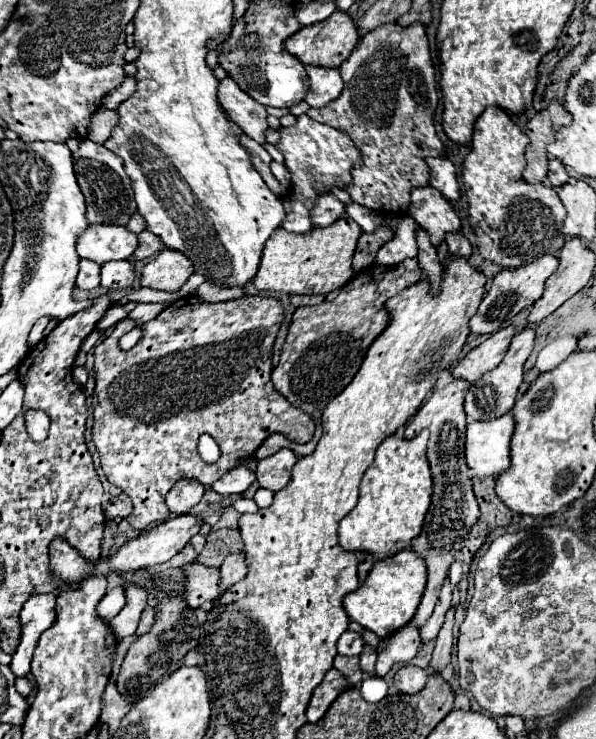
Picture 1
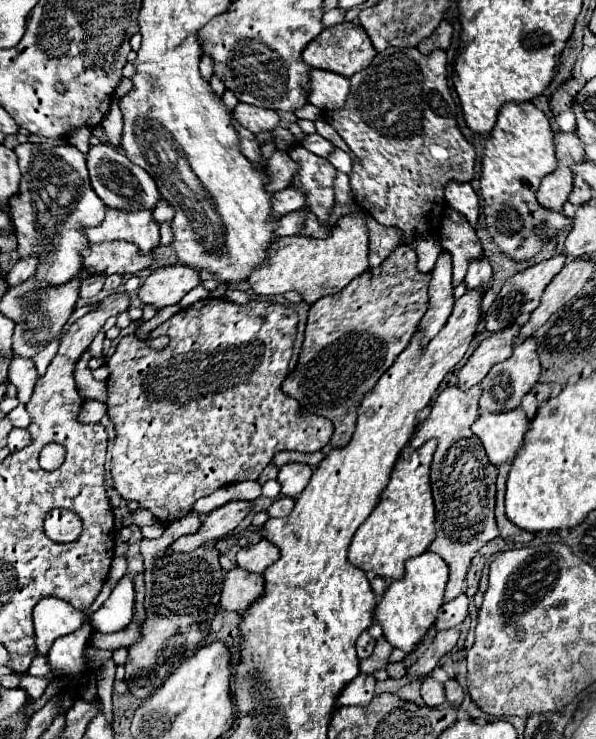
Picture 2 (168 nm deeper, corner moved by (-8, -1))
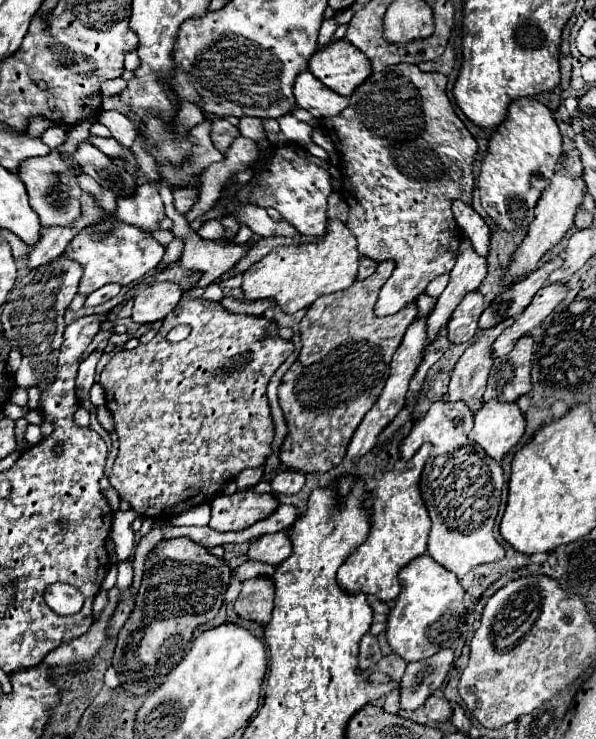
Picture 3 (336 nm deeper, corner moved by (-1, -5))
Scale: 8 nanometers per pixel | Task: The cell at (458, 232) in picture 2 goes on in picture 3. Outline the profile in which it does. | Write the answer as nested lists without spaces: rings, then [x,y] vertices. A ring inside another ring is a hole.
[[[461,238],[459,250],[457,250],[457,260],[451,270],[451,280],[449,280],[447,288],[443,290],[443,294],[437,298],[435,310],[427,320],[429,342],[435,338],[437,330],[451,318],[451,314],[457,308],[457,304],[461,302],[461,298],[467,292],[479,288],[485,274],[487,274],[487,260],[475,252],[475,248],[471,246],[471,240]]]

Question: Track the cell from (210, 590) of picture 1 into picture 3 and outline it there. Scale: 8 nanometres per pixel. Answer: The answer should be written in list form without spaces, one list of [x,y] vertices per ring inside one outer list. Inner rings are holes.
[[[259,576],[253,580],[245,580],[241,594],[237,596],[233,608],[239,618],[253,620],[265,624],[271,618],[273,610],[273,582],[271,578]]]

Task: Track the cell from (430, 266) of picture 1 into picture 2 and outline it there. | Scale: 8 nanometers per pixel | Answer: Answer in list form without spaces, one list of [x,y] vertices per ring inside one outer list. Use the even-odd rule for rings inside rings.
[[[442,252],[436,260],[436,268],[430,278],[428,294],[430,294],[430,304],[418,324],[418,330],[424,334],[424,340],[422,340],[424,348],[444,328],[444,324],[448,322],[448,318],[452,314],[452,306],[454,306],[452,260],[450,260],[448,252]]]

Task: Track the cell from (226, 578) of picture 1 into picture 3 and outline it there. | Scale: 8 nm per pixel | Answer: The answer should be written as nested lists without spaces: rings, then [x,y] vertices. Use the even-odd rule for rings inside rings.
[[[275,532],[275,534],[265,534],[257,538],[247,552],[249,560],[257,560],[263,564],[279,566],[285,558],[291,554],[291,542],[287,538],[287,532]]]

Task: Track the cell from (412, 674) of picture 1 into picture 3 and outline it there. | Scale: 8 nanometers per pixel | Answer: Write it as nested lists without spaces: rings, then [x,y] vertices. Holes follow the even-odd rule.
[[[435,694],[431,698],[427,698],[423,710],[425,710],[427,718],[435,720],[435,722],[445,722],[451,718],[451,704],[445,698],[435,696]]]

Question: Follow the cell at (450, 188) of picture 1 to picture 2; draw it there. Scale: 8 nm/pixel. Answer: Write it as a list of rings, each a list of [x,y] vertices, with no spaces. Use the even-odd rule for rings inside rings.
[[[450,182],[446,186],[446,202],[456,212],[466,216],[468,222],[472,224],[472,228],[476,228],[478,214],[480,214],[480,204],[478,204],[478,196],[476,196],[476,192],[472,190],[470,184],[454,184],[454,182]]]

